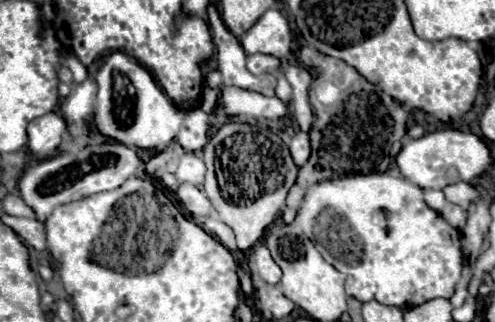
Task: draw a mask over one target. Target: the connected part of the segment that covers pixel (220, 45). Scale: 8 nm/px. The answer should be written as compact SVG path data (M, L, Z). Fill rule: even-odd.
M216 7L208 9L208 19L212 27L212 43L214 43L214 53L218 67L224 77L224 85L234 85L242 89L250 89L262 95L272 97L276 79L272 81L264 77L256 77L246 69L246 51L240 45L240 39L222 23Z

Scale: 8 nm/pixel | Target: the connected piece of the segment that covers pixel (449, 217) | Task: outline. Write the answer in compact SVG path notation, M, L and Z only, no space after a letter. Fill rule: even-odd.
M448 205L448 207L444 209L444 219L446 219L450 225L454 225L456 229L460 229L460 227L464 227L466 213L464 213L460 207L456 207L456 205Z

